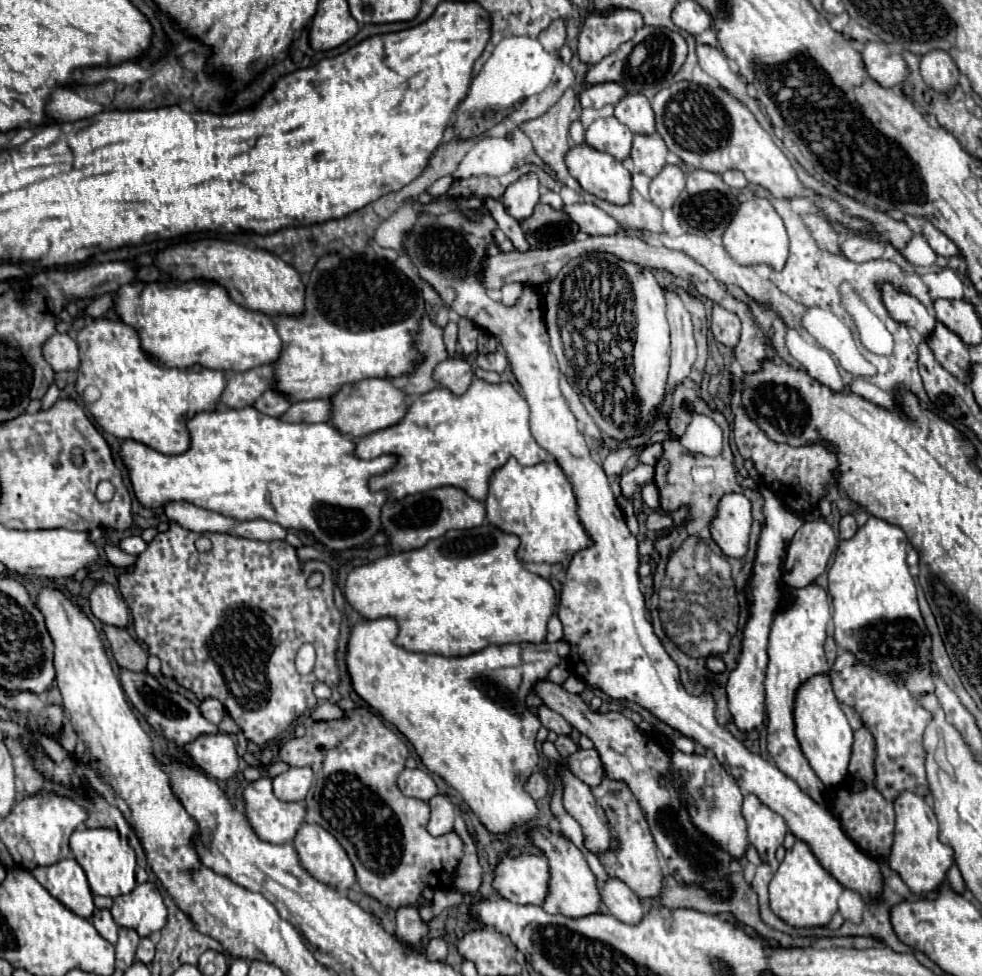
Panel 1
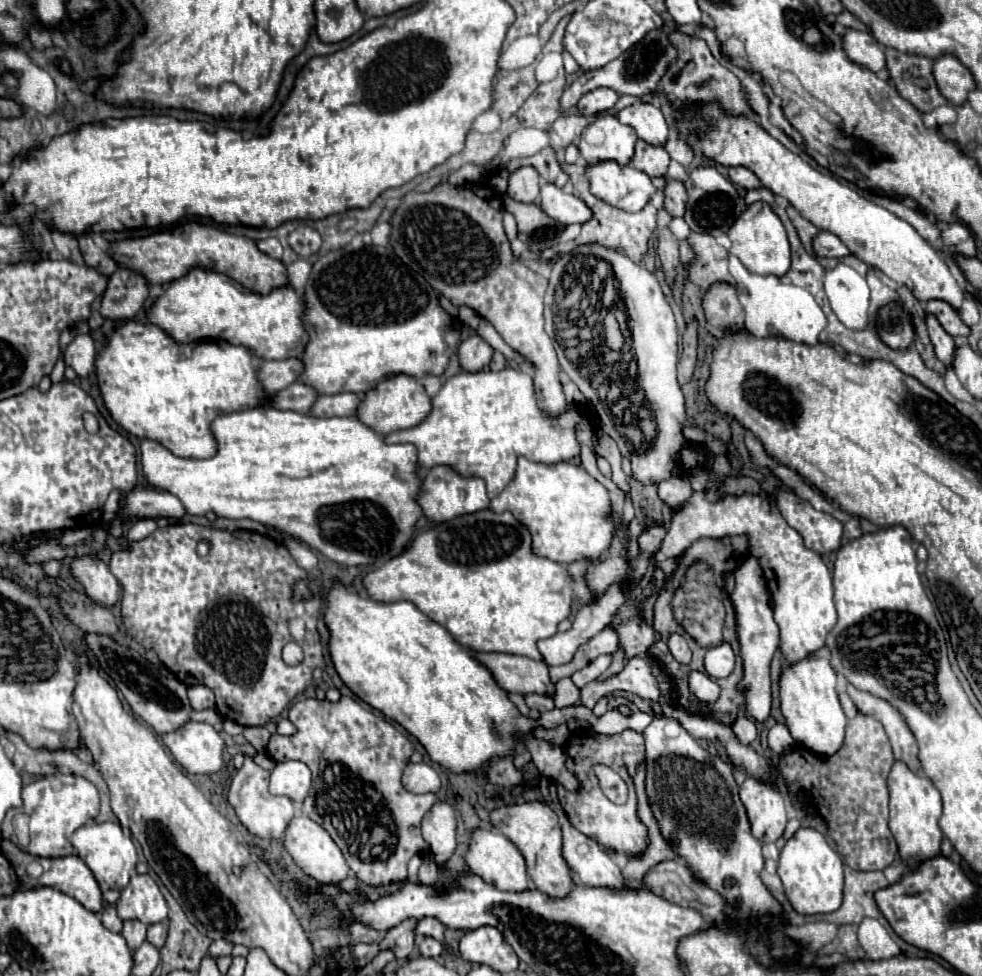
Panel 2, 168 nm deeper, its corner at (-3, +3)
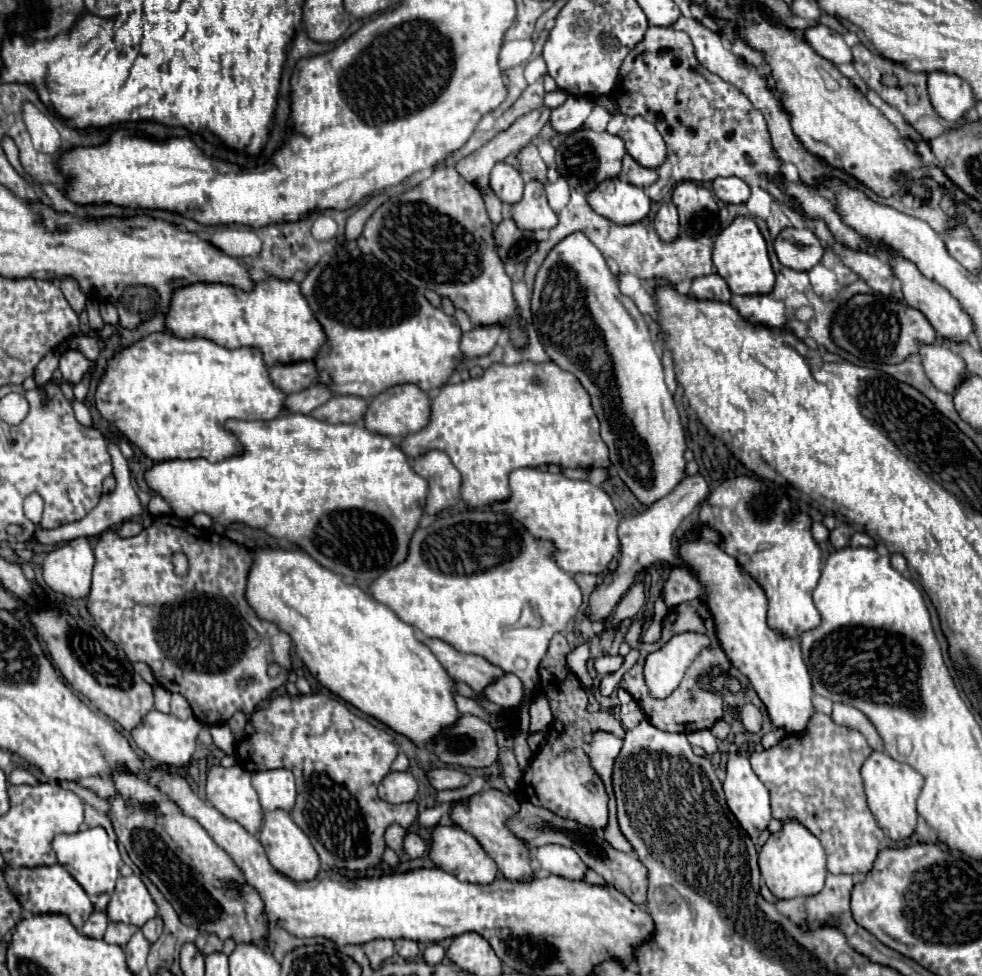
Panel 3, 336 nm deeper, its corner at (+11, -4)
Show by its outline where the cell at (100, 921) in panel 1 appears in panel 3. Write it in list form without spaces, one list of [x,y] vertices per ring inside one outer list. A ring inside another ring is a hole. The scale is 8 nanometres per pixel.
[[[94,911],[94,913],[88,917],[88,921],[84,923],[82,933],[84,933],[86,937],[102,939],[102,935],[104,935],[104,931],[106,931],[106,925],[108,925],[106,913],[102,913],[102,911]]]

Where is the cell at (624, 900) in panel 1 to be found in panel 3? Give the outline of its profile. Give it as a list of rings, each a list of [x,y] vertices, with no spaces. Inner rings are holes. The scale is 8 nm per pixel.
[[[544,845],[538,849],[536,859],[546,873],[560,875],[560,877],[572,879],[572,881],[582,881],[588,871],[586,863],[576,855],[576,851],[572,851],[568,847]]]

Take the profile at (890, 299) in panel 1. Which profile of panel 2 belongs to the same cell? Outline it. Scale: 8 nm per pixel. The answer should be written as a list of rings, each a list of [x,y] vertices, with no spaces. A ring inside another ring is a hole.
[[[928,316],[926,318],[926,324],[928,324],[928,336],[934,344],[934,352],[938,356],[938,360],[946,366],[946,368],[952,368],[952,362],[954,362],[954,354],[958,350],[958,342],[956,338],[952,338],[940,324],[934,316]]]

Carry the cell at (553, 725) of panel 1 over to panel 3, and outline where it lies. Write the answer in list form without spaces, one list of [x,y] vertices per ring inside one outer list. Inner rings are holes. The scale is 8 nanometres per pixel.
[[[506,673],[504,677],[500,677],[492,685],[488,685],[484,689],[484,695],[488,701],[492,701],[504,709],[518,709],[522,703],[522,697],[524,697],[522,681],[516,675]]]

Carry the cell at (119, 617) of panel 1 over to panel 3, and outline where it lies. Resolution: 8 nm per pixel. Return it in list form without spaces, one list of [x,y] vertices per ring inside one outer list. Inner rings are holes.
[[[74,539],[44,559],[44,583],[54,593],[86,599],[92,585],[94,553],[88,539]]]

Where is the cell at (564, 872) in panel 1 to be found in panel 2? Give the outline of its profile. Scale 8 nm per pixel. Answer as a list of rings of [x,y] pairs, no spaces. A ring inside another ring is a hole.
[[[534,800],[502,806],[490,812],[490,822],[520,850],[526,860],[530,880],[538,890],[548,896],[566,896],[566,892],[570,892],[572,876],[566,868],[566,860],[562,860],[562,830],[556,812],[548,804]]]

